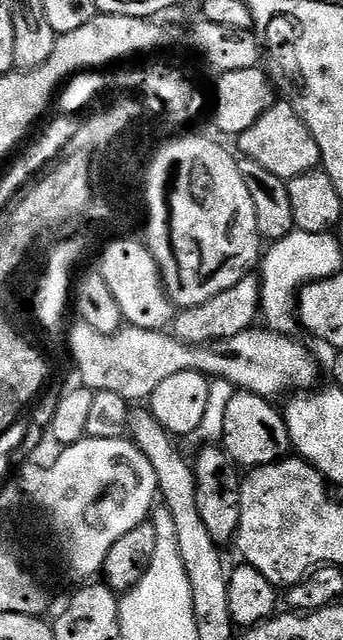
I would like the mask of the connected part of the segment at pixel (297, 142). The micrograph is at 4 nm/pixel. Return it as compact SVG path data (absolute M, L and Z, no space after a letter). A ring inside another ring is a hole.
M289 103L271 104L245 131L237 134L236 141L239 149L237 152L242 157L260 163L264 171L272 171L272 175L283 179L317 170L320 165L316 141L312 139L308 127L299 119L297 111Z

